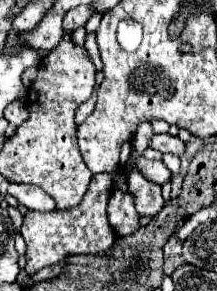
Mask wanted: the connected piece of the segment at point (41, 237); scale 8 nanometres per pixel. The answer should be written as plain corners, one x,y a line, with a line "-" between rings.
98,173
92,177
88,191
84,195
84,199
80,201
80,205
72,207
72,209
54,209
50,213
40,213
40,211
28,211
24,215
24,223
22,223
22,237
26,241
26,273
32,275
36,271
40,271
42,267
48,265
56,265
56,261
66,259
68,255
106,255
114,241
116,241
116,233
110,227
108,221
108,199
112,193
112,175
110,173

